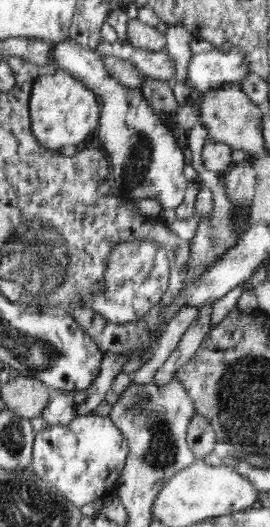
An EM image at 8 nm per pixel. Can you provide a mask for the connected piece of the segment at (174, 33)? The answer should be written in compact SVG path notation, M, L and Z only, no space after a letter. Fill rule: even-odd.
M171 24L166 32L166 53L171 62L173 62L173 68L175 68L174 80L183 82L187 87L187 81L185 81L185 69L187 69L187 63L191 59L193 53L190 49L191 40L193 40L192 33L185 27L180 27L177 24Z

